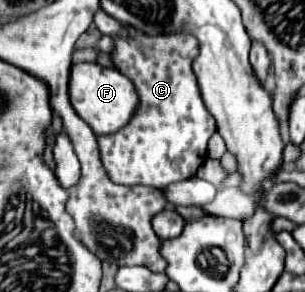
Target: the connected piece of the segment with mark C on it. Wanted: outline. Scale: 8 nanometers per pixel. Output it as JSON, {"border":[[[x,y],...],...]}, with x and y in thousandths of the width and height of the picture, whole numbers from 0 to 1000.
{"border":[[[423,96],[423,130],[377,130],[377,178],[364,185],[384,240],[410,253],[456,315],[456,377],[443,390],[443,418],[416,432],[416,445],[390,445],[390,459],[325,466],[325,514],[344,582],[364,616],[384,630],[475,630],[502,644],[548,644],[567,623],[593,623],[633,610],[646,582],[666,568],[679,541],[679,486],[711,445],[705,404],[672,370],[672,349],[652,315],[646,267],[626,240],[626,199],[639,199],[639,130],[613,130],[613,116],[528,116],[528,123],[475,123],[449,103]]]}

